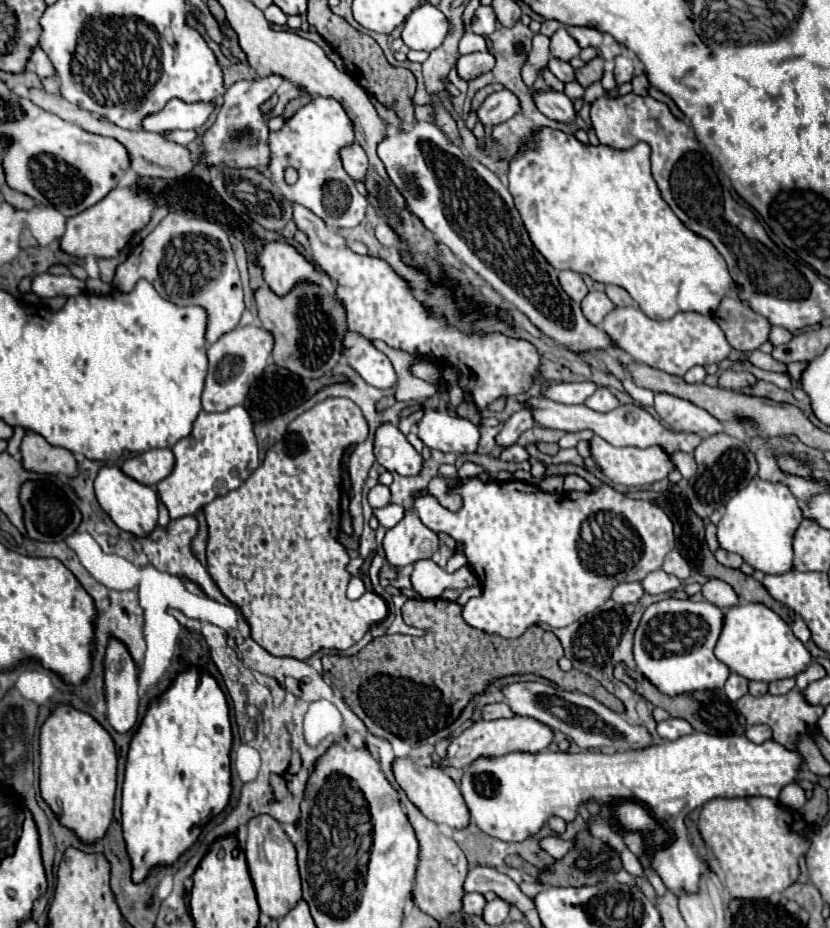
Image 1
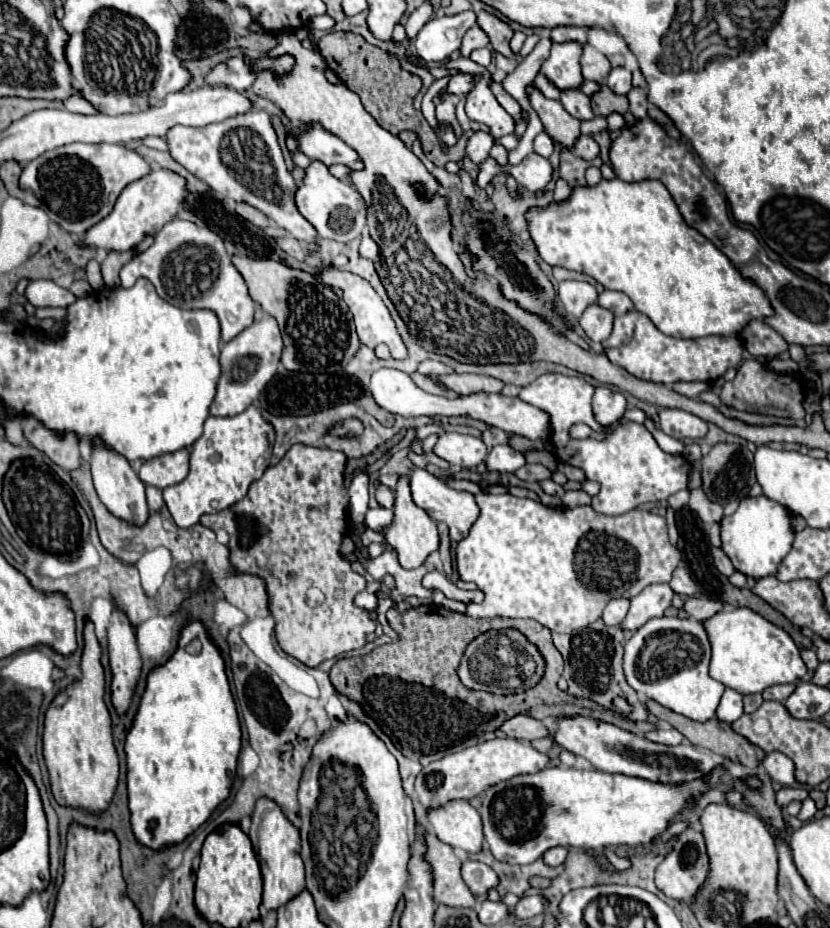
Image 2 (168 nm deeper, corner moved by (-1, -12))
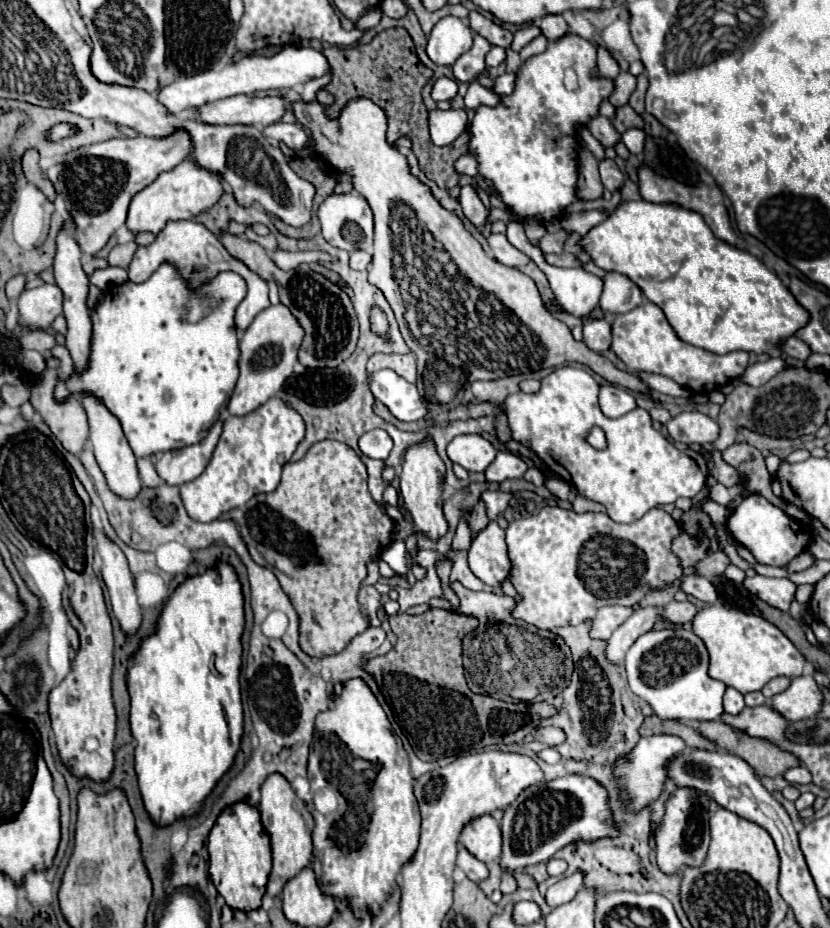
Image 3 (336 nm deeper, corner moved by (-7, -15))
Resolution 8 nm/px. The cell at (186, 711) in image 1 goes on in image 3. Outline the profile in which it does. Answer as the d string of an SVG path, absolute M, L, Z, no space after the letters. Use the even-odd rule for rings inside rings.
M220 562L218 566L208 568L204 574L188 576L182 584L176 586L174 594L168 598L168 602L162 606L160 616L156 620L156 630L154 634L146 636L140 644L140 648L132 654L130 662L132 666L128 668L128 692L132 700L130 708L130 726L132 726L132 736L136 738L136 774L138 774L138 786L142 792L144 806L152 820L160 826L166 826L174 822L180 816L190 816L200 810L204 798L212 792L216 782L222 778L222 774L232 766L234 756L240 748L240 738L242 738L242 698L240 698L240 666L242 666L242 632L244 632L244 596L242 596L242 584L238 580L238 574L234 566L228 562ZM216 656L216 670L218 676L210 670L210 658Z

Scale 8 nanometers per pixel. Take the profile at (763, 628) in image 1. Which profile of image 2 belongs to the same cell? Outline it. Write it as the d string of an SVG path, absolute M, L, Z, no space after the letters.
M724 609L704 625L712 643L710 675L742 695L762 693L766 687L780 683L798 683L808 675L792 637L752 609Z

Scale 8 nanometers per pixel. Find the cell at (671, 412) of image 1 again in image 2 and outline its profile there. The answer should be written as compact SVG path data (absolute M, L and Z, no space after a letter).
M660 409L660 429L674 439L700 439L708 433L708 423L682 409Z

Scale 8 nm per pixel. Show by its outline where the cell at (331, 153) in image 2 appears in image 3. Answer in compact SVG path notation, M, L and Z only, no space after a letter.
M276 122L276 124L270 124L262 130L262 134L266 138L272 138L272 140L278 140L278 142L284 142L288 148L292 150L302 150L308 142L308 136L304 132L304 128L300 128L298 124L284 124L284 122Z

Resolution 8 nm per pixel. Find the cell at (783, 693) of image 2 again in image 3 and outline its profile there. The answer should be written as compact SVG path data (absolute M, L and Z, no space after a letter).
M778 676L778 678L770 680L770 682L762 688L762 694L764 694L766 698L772 698L774 694L784 692L784 688L788 688L788 684L790 684L790 678L786 678L786 676Z

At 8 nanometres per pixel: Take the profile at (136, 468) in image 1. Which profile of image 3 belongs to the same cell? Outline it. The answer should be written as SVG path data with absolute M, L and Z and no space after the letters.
M218 420L202 442L180 450L164 452L156 462L156 470L160 478L172 486L180 486L184 482L198 478L212 458L212 452L222 434L222 426L224 426L224 420Z

